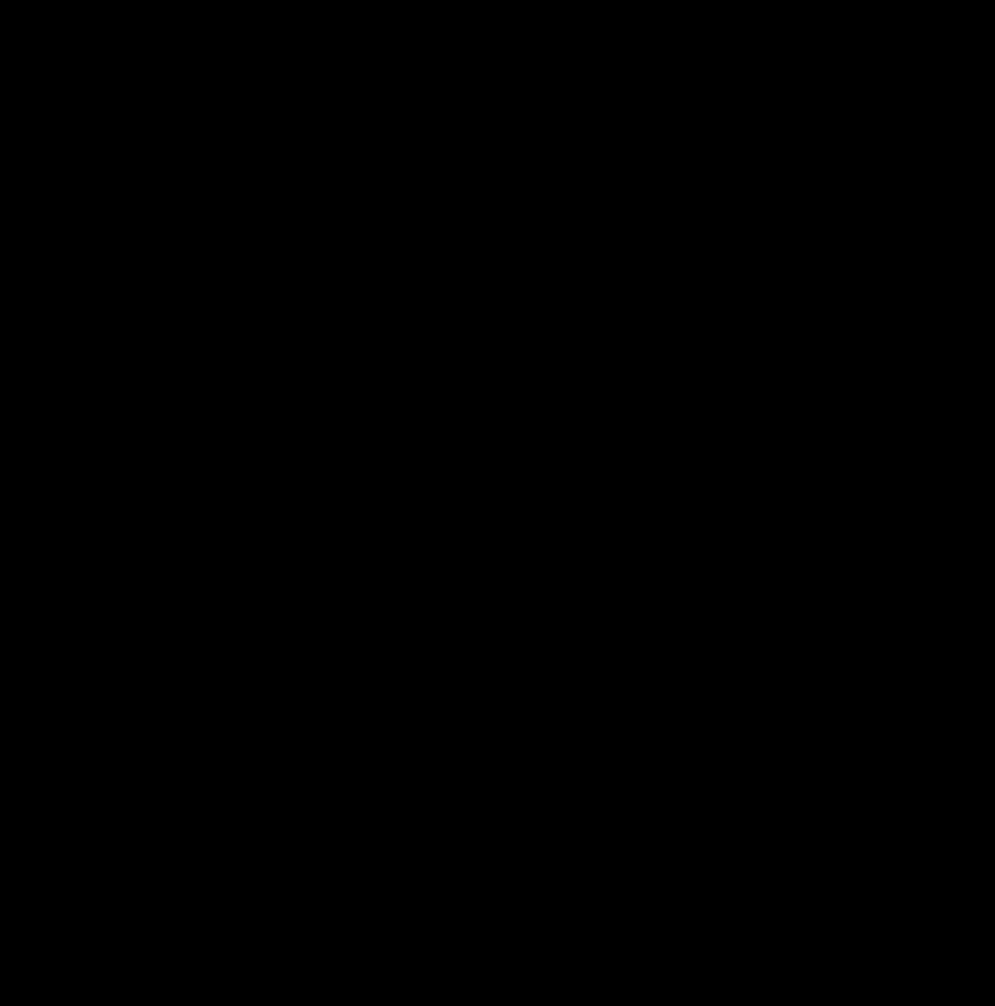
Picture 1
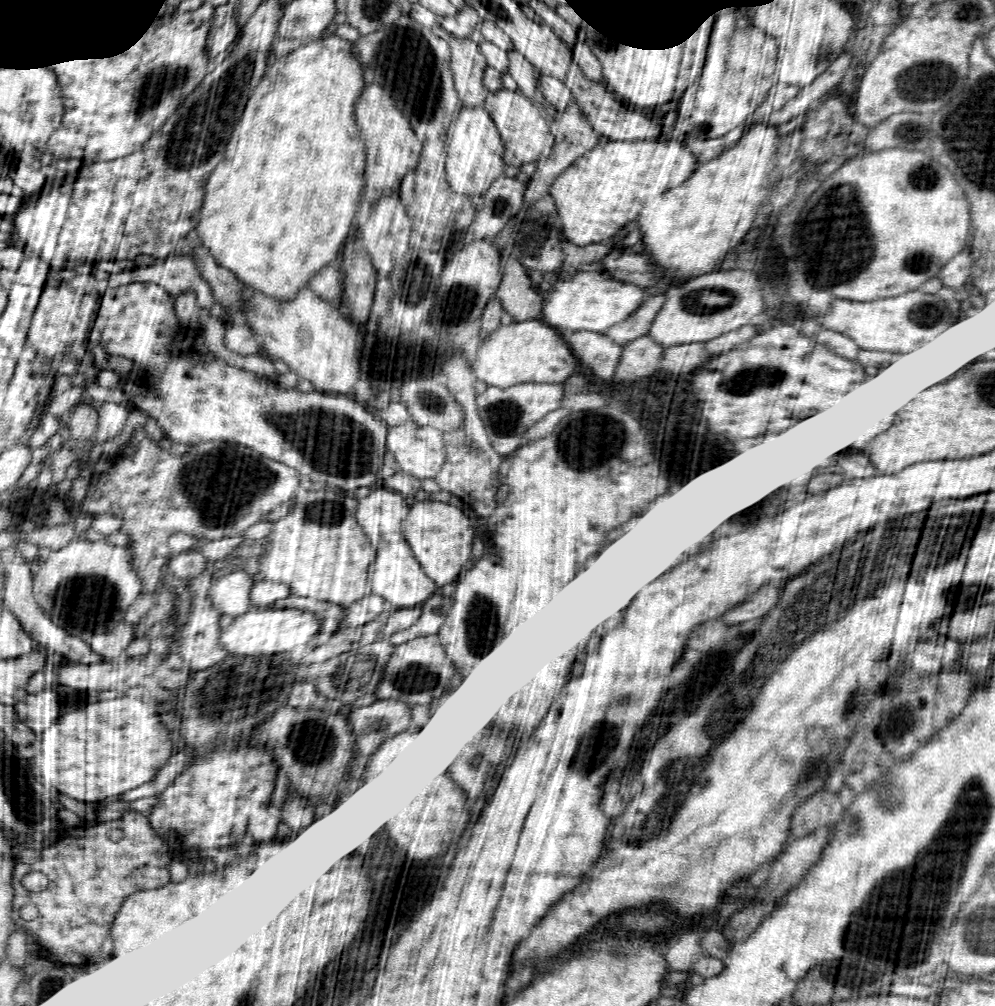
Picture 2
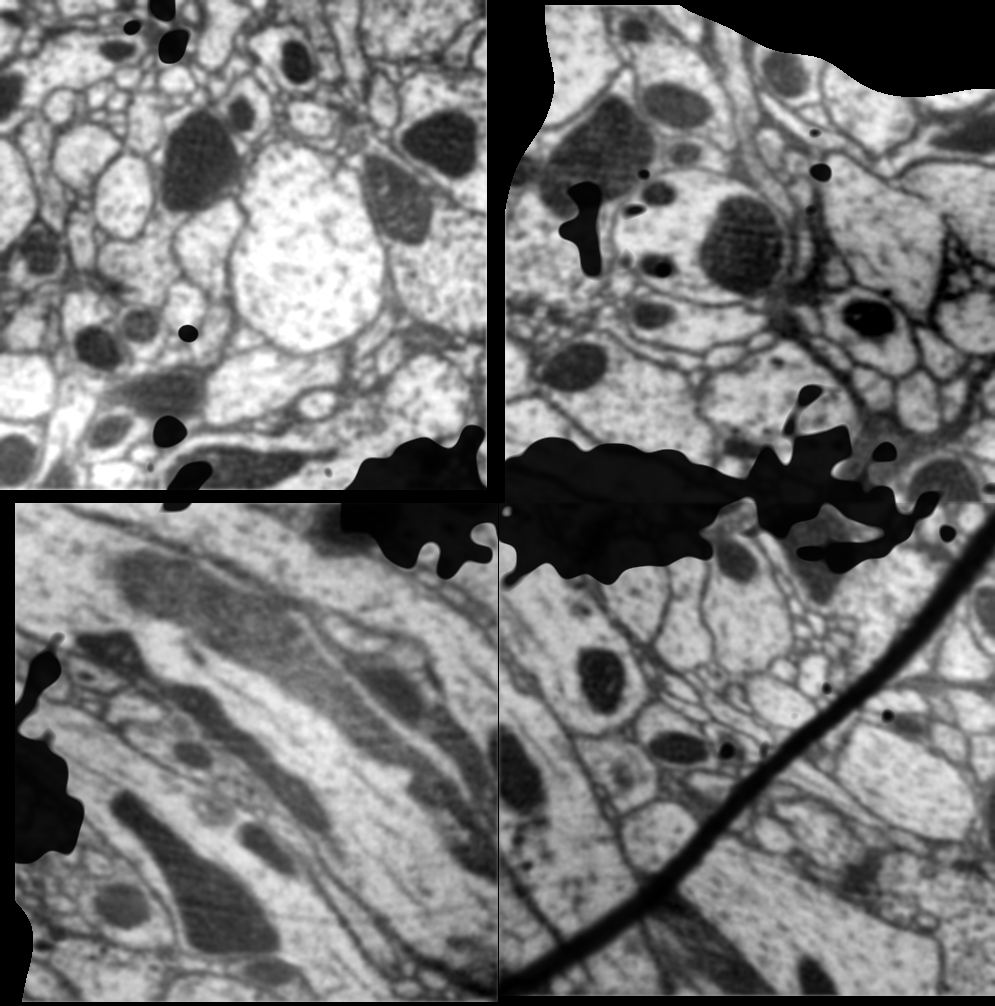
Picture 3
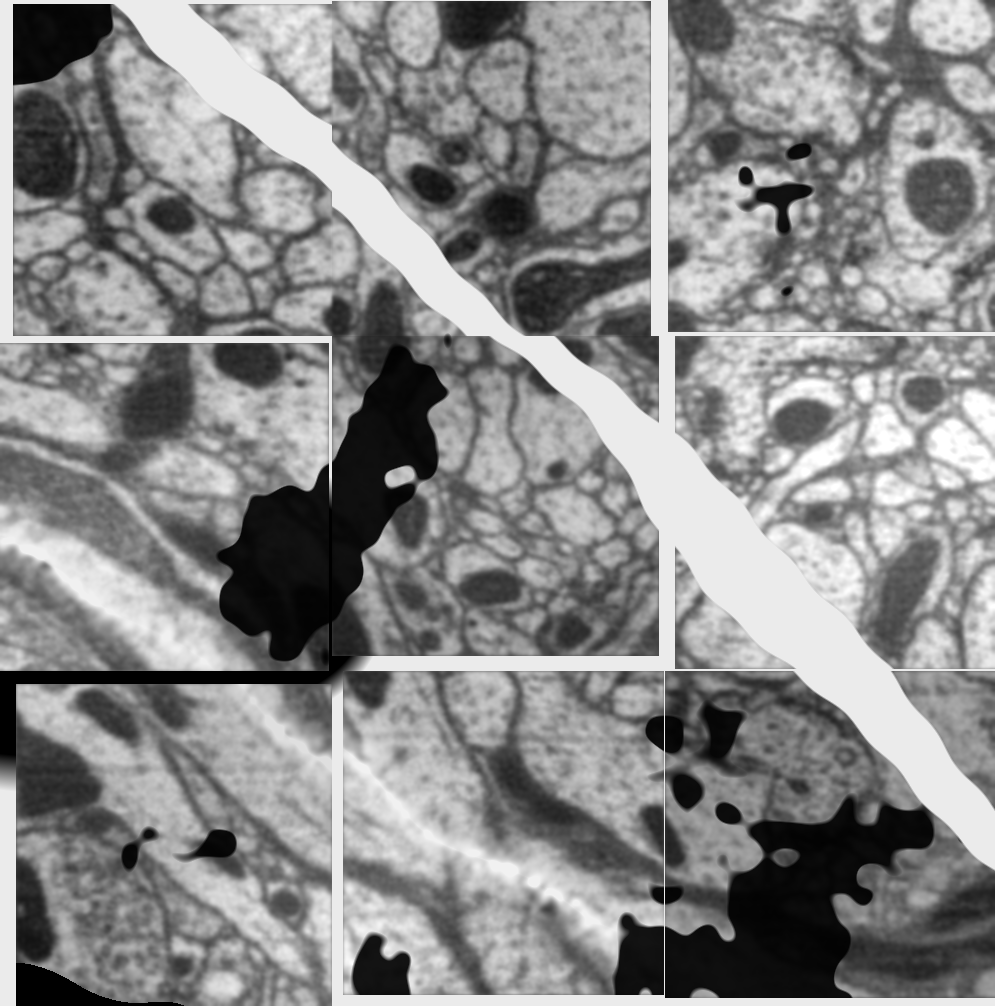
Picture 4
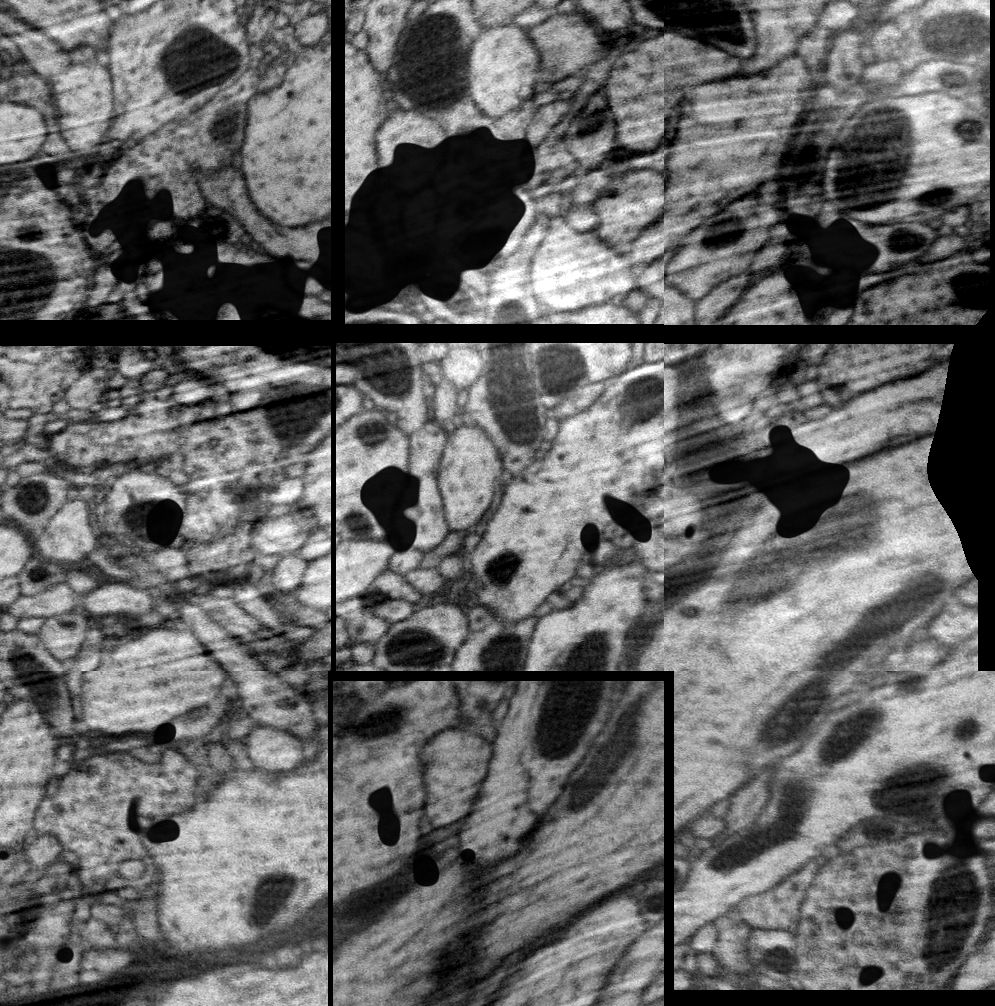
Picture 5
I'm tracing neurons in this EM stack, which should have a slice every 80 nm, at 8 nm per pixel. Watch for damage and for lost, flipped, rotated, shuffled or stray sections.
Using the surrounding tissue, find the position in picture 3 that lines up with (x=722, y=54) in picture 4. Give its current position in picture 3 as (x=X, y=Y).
(x=415, y=240)

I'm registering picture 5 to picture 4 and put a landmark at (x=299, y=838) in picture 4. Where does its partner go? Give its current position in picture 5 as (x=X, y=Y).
(x=652, y=844)

